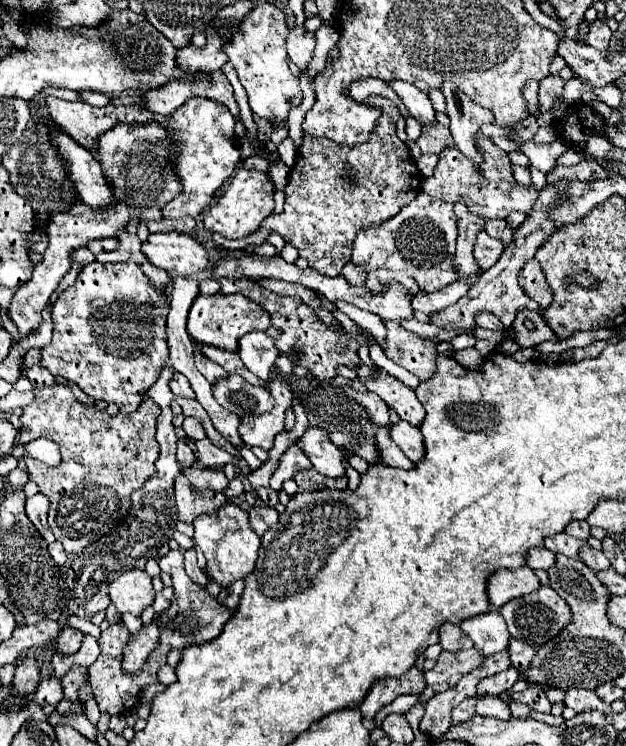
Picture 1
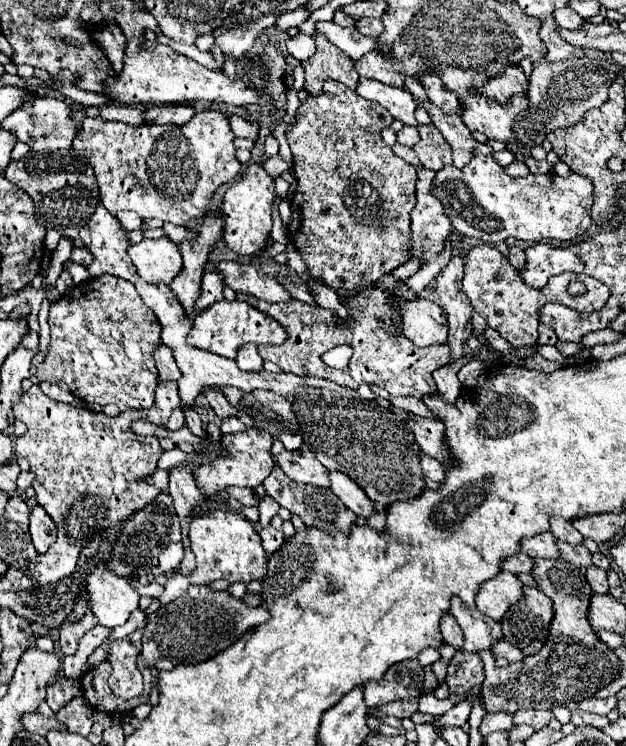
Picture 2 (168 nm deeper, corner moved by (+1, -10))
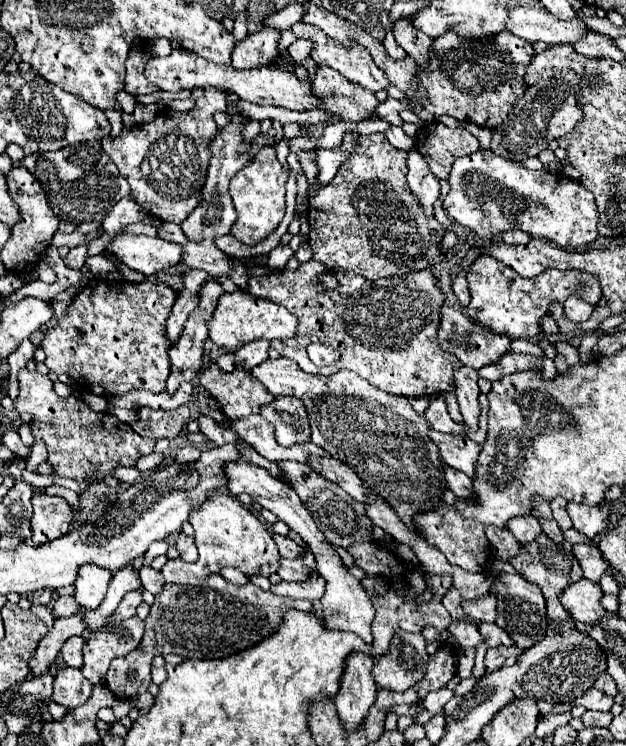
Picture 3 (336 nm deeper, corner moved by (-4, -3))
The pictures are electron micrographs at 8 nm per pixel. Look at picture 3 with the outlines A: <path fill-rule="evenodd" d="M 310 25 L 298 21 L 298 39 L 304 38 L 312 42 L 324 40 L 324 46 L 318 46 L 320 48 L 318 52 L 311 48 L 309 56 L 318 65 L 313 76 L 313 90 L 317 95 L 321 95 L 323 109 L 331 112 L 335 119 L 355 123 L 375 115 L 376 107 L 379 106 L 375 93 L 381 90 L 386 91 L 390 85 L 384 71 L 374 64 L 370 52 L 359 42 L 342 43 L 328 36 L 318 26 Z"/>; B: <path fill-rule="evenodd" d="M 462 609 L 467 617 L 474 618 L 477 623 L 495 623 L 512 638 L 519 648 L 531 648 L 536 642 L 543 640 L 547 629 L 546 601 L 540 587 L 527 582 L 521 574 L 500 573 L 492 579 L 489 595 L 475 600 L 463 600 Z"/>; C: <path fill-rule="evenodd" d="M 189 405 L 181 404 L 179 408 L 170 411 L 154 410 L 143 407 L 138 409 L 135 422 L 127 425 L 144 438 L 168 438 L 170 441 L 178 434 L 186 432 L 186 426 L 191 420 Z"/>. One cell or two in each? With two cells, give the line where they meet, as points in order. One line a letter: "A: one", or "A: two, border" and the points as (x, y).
A: two, border (318, 66), (328, 65), (348, 80), (366, 87), (374, 93)
B: two, border (489, 595), (491, 594), (495, 598), (495, 622)
C: one

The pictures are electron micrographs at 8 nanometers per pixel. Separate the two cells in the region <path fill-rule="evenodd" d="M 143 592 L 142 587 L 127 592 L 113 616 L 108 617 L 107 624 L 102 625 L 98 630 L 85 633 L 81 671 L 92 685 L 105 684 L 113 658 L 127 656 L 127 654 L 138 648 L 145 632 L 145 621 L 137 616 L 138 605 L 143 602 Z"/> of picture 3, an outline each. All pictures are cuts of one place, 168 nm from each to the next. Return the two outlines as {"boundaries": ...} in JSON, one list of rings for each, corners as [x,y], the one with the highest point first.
{"boundaries":[[[[142,587],[131,590],[123,596],[122,601],[113,616],[108,617],[107,624],[119,624],[120,622],[130,619],[137,615],[138,605],[143,602],[142,593],[144,589]]],[[[137,615],[119,624],[105,624],[98,630],[87,631],[83,647],[82,674],[92,685],[105,684],[106,676],[113,658],[127,656],[136,650],[145,632],[145,621]]]]}

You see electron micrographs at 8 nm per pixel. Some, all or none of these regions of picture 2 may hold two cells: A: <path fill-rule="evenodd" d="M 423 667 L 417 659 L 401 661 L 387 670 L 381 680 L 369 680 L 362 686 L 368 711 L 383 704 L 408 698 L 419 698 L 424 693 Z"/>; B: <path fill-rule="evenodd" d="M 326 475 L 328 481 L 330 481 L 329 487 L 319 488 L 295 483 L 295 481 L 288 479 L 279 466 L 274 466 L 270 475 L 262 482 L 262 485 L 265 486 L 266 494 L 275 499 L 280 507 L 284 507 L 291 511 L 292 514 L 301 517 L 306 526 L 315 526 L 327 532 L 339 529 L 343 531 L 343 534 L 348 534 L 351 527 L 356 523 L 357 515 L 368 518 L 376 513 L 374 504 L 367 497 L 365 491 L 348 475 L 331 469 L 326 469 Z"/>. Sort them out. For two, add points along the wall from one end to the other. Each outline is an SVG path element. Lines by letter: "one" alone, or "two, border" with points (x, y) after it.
A: one
B: two, border (327, 488), (342, 501), (356, 515)

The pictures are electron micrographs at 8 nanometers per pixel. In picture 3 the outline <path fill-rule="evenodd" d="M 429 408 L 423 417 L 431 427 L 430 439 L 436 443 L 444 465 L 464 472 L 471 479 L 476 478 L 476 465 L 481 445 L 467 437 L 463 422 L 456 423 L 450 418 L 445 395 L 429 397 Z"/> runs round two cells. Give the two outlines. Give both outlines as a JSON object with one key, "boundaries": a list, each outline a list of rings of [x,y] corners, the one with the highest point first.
{"boundaries":[[[[445,395],[429,397],[429,399],[429,408],[423,412],[423,417],[428,421],[431,429],[456,437],[467,437],[465,424],[463,422],[456,423],[450,418]]],[[[433,429],[429,435],[436,443],[444,465],[464,472],[471,479],[476,478],[476,465],[481,445],[472,441],[470,437],[456,437]]]]}

